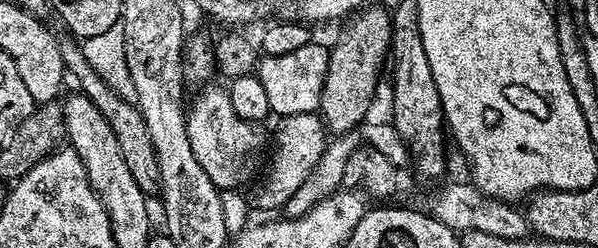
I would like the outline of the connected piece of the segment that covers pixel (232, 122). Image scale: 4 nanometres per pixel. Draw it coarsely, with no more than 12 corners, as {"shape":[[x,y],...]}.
{"shape":[[199,89],[185,111],[200,168],[219,191],[259,173],[268,134],[229,93]]}

